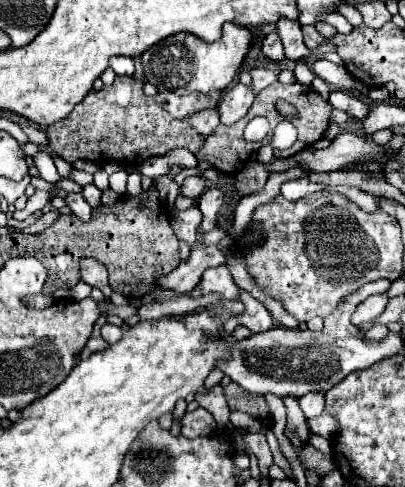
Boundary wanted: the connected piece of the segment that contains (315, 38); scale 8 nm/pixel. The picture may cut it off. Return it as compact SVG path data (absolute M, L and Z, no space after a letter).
M303 26L303 36L305 36L305 46L309 50L315 50L325 38L315 30L315 26Z

